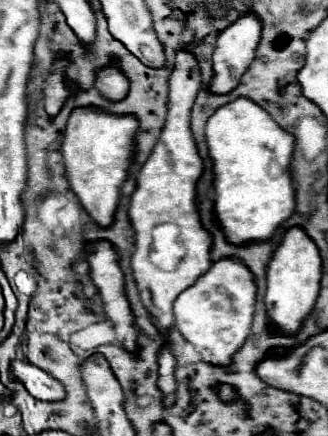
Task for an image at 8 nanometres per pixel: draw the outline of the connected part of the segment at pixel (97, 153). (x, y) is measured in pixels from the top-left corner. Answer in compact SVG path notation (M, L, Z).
M76 109L70 115L66 139L62 143L66 177L70 181L72 191L82 201L84 209L102 227L114 221L114 211L120 199L120 187L128 175L128 167L134 151L136 129L138 129L138 121L134 115L112 117L96 109Z

